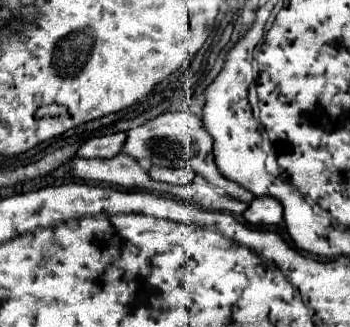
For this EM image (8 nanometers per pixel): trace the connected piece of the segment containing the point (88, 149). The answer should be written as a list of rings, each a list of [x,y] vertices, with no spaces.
[[[113,133],[113,135],[103,135],[103,137],[95,137],[89,139],[87,143],[83,143],[77,151],[79,157],[103,157],[103,159],[111,159],[115,157],[121,147],[125,143],[125,133]]]

